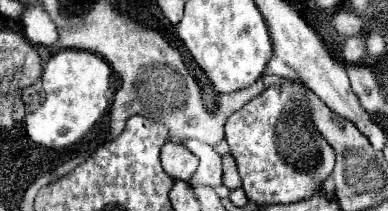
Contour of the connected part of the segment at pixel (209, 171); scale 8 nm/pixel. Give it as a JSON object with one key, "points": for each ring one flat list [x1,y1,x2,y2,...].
{"points":[[182,140,182,144,198,156,200,166,189,184,195,189,199,184,206,186,220,186,222,184,222,162,216,152,212,152,210,146,198,142,198,140]]}

